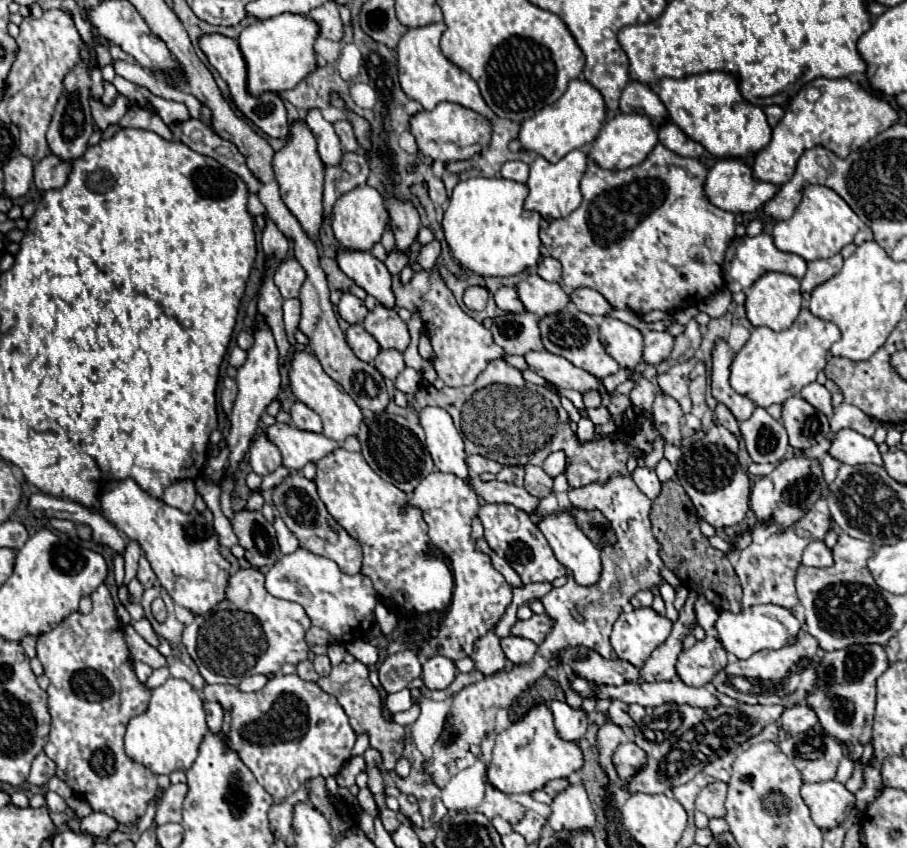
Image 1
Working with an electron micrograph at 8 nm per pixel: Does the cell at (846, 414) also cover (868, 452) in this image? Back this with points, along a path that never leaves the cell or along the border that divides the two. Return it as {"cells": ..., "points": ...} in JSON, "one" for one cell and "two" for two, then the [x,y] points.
{"cells":"two","points":[[832,434],[836,434],[841,428],[850,428],[861,433],[864,437],[873,438]]}

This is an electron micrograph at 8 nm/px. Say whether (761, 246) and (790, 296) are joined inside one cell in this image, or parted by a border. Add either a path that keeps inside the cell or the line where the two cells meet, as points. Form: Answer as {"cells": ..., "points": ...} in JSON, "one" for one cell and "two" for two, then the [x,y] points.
{"cells":"two","points":[[745,292],[764,273],[786,273],[786,275],[793,275],[801,280]]}

